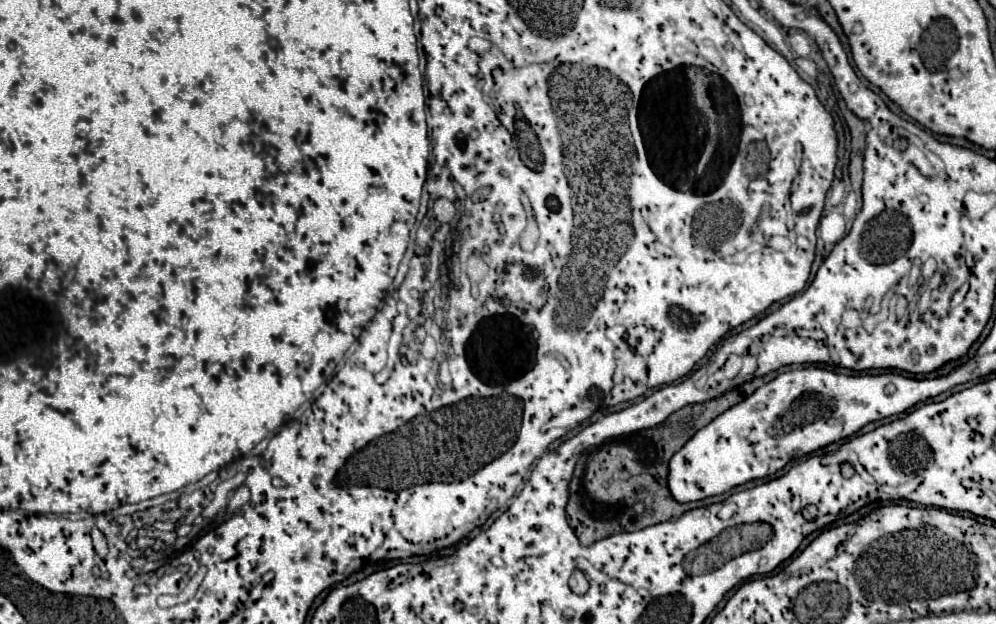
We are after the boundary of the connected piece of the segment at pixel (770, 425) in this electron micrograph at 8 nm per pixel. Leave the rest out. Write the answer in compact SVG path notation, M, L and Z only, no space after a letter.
M970 360L962 368L954 370L948 376L940 376L934 380L922 380L916 384L916 378L900 376L900 374L860 374L860 376L846 376L836 374L822 368L798 368L784 372L776 376L772 382L760 386L752 396L744 398L718 418L714 418L708 426L698 430L668 462L668 490L672 498L680 504L686 502L698 502L716 494L724 494L730 488L742 486L750 480L760 480L766 476L772 476L776 470L780 470L786 462L794 458L802 458L806 454L812 454L832 442L838 442L842 438L848 438L856 434L862 426L868 422L876 422L894 414L902 414L908 408L916 406L918 402L924 402L928 398L934 398L946 390L950 390L956 384L970 382L976 376L972 374L976 362Z

